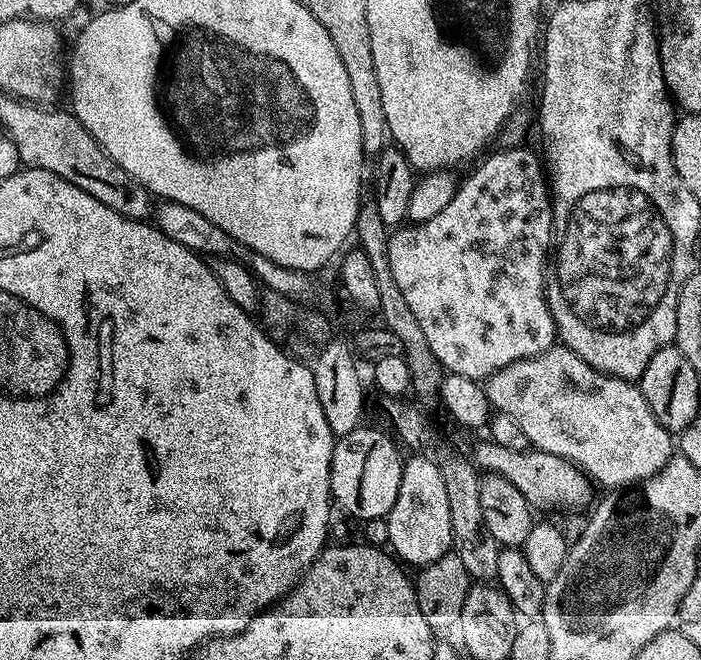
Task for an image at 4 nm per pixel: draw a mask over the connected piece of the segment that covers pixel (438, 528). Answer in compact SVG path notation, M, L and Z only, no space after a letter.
M412 454L412 457L409 455L405 459L402 486L398 486L398 502L394 502L386 517L391 551L405 565L415 566L438 562L438 558L453 551L450 502L446 499L446 486L442 483L440 465L435 459L427 460L420 455L424 454Z

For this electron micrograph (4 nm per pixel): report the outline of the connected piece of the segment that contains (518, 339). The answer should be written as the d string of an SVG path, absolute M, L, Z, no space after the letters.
M508 146L503 149L505 152L496 152L493 156L485 155L479 161L481 164L465 180L459 181L456 196L450 202L450 206L446 206L446 210L441 210L439 214L434 214L434 218L421 224L409 223L407 226L397 227L388 238L390 274L394 278L394 286L402 290L402 295L410 305L414 318L418 318L418 326L422 326L422 334L426 334L426 342L430 342L430 350L434 358L438 358L440 367L445 373L462 374L477 382L486 381L503 367L510 366L511 363L518 362L520 359L542 355L558 340L556 323L548 309L546 272L544 276L544 263L547 260L549 263L550 249L554 244L554 236L552 240L552 203L554 200L550 195L550 181L541 157L537 153L536 157L530 149L524 147Z

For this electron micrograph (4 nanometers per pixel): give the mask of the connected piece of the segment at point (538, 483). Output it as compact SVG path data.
M491 439L484 440L474 448L473 463L481 471L500 475L508 482L512 482L533 509L540 511L546 508L580 508L589 502L592 488L594 489L593 483L576 464L570 463L568 459L533 448L522 451L511 450Z

